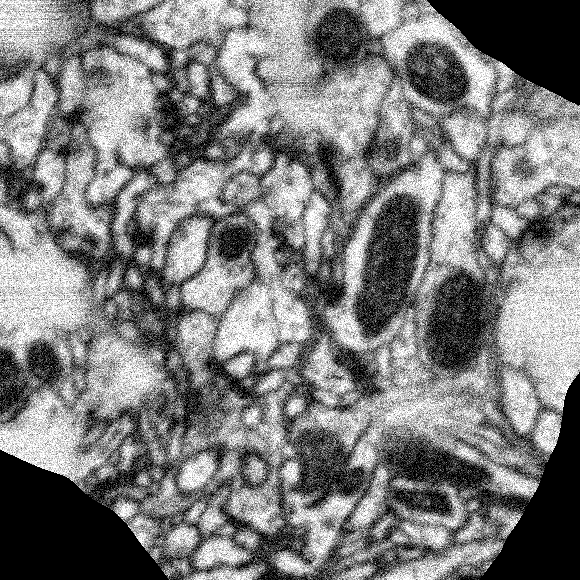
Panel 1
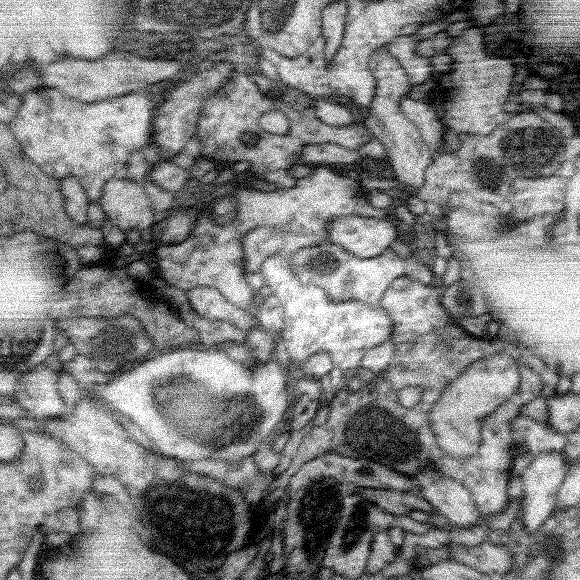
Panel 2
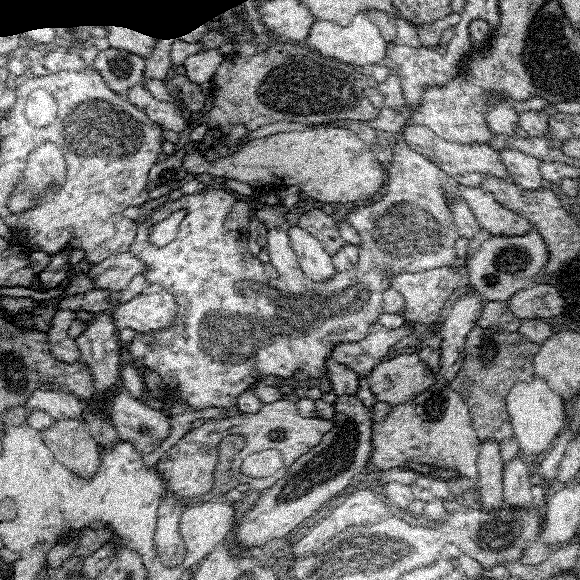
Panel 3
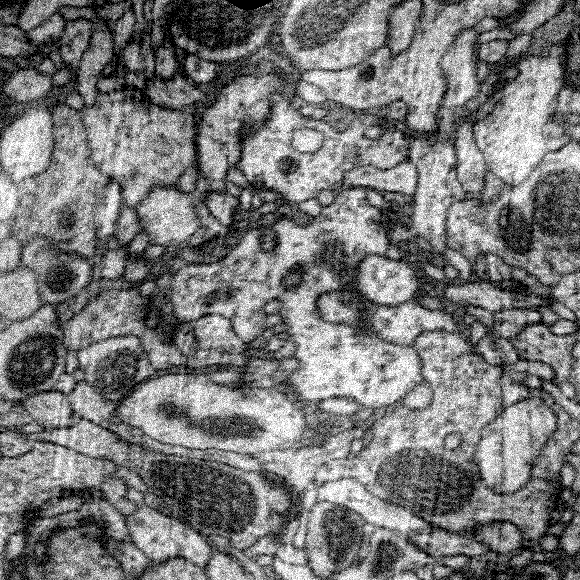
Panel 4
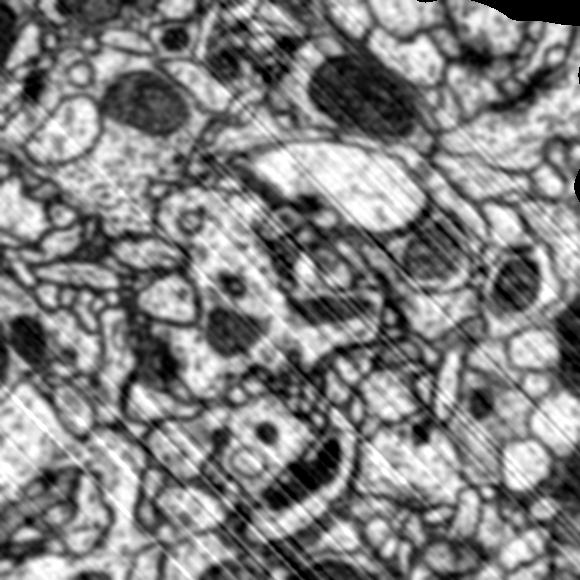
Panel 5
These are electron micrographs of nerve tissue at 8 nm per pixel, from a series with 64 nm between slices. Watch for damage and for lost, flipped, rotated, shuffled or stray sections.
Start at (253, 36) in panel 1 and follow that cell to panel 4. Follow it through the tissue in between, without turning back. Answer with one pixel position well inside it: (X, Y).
(109, 210)

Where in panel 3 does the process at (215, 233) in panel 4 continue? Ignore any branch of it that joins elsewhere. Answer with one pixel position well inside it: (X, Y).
(361, 356)

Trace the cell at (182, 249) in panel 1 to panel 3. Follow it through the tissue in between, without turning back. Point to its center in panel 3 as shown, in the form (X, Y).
(151, 308)

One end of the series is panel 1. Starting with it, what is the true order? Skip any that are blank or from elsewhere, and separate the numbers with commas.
1, 2, 4, 5, 3

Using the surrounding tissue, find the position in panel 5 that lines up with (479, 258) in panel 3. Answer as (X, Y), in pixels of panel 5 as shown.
(486, 286)

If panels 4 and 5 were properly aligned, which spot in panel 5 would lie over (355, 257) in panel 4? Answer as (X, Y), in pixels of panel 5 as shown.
(206, 329)

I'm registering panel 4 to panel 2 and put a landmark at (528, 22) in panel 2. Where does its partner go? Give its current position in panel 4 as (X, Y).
(575, 30)

